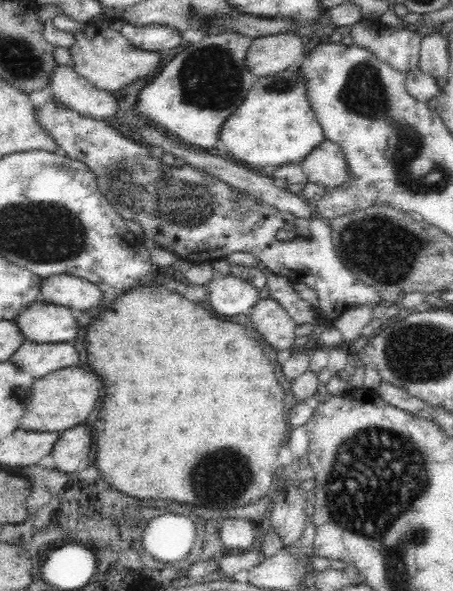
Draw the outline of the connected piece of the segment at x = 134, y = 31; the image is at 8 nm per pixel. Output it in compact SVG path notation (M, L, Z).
M125 22L121 27L122 35L137 49L161 52L177 47L182 40L182 34L167 25L135 26Z

